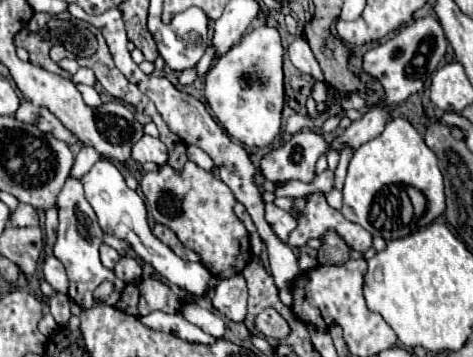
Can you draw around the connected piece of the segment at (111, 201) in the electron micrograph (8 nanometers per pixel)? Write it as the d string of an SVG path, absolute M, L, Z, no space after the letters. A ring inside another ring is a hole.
M98 159L80 181L84 185L84 195L86 195L88 203L92 205L104 233L110 233L114 237L128 241L132 245L132 249L142 257L142 261L150 263L156 269L156 273L160 273L168 283L178 285L180 289L184 289L196 297L206 295L206 291L210 287L210 279L212 279L210 271L202 263L182 261L160 239L156 239L152 235L150 225L148 225L148 213L146 213L144 199L136 191L128 189L120 169L110 159Z

